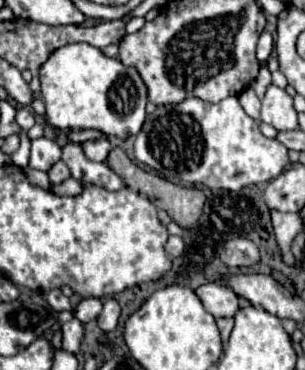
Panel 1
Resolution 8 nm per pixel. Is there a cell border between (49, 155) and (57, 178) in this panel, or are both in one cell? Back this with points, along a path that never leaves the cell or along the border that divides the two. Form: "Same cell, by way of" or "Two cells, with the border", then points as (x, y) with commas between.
Two cells, with the border (48, 173), (50, 171), (50, 168), (52, 168), (52, 166), (54, 166), (54, 164), (56, 164), (56, 162), (59, 162), (61, 159)

